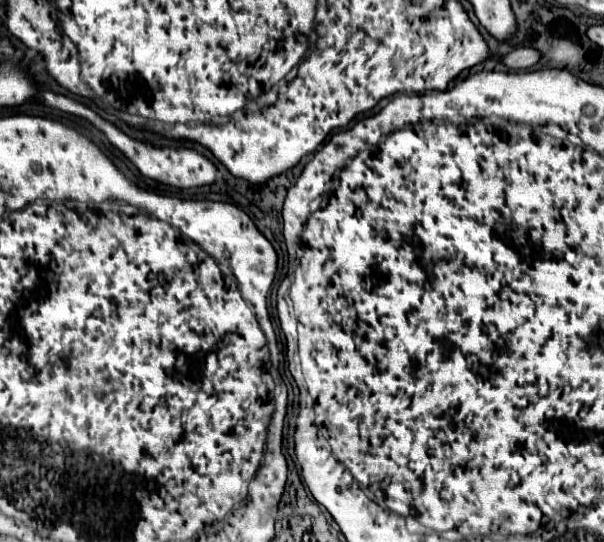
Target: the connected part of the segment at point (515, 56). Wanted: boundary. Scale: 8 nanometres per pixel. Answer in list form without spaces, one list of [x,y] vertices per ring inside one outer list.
[[[517,48],[513,52],[509,52],[503,62],[513,68],[513,70],[525,70],[525,68],[531,68],[535,66],[537,62],[541,60],[541,52],[535,50],[535,48]]]

